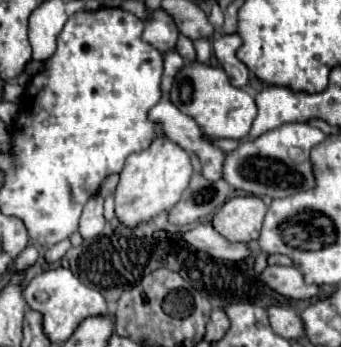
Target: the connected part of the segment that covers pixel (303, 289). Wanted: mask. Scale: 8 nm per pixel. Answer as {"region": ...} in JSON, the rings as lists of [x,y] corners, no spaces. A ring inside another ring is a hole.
{"region":[[[268,265],[260,273],[260,277],[274,291],[278,291],[280,295],[290,297],[290,299],[310,299],[310,297],[318,295],[318,285],[306,283],[304,273],[298,267]]]}

